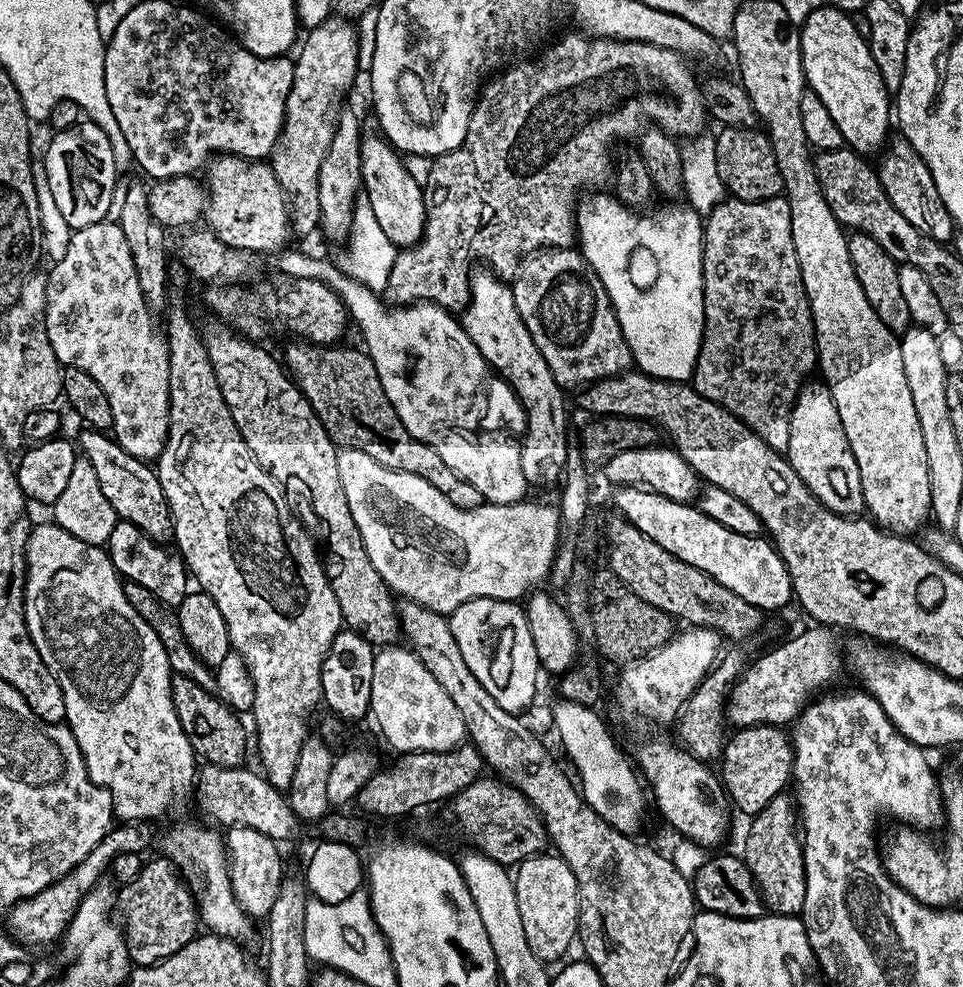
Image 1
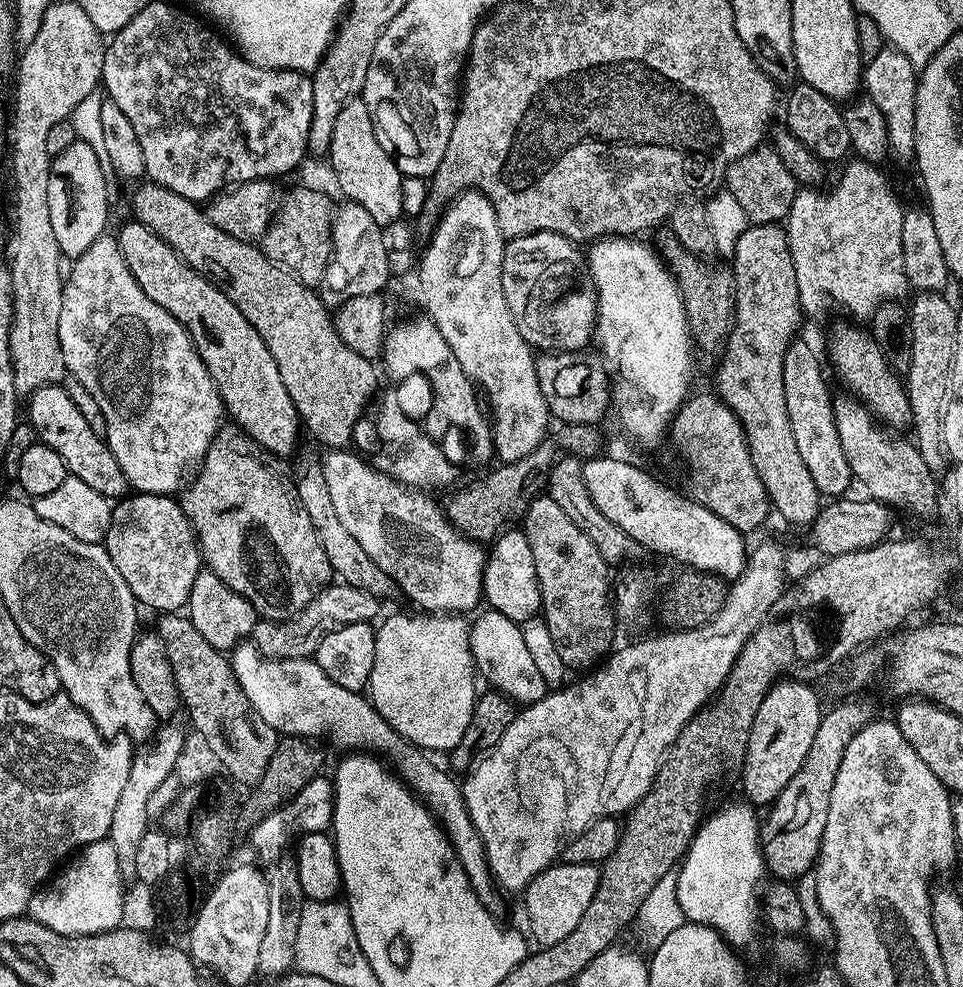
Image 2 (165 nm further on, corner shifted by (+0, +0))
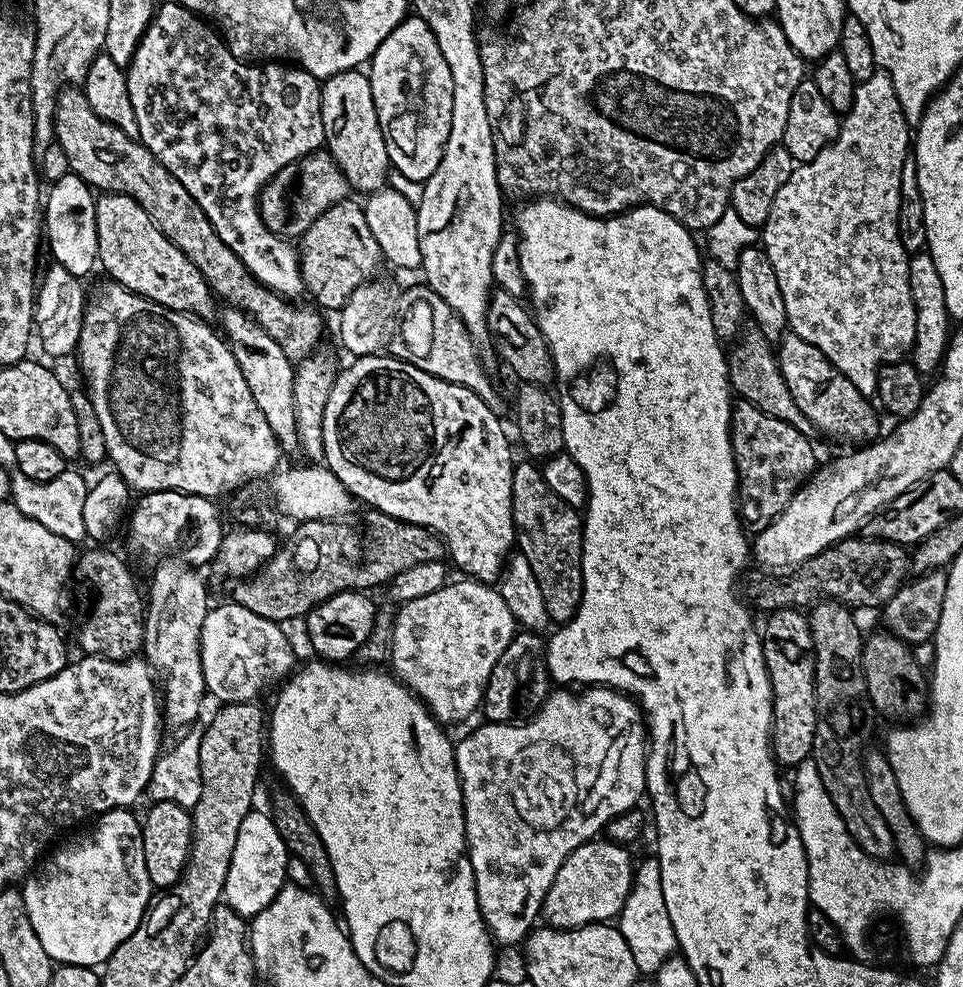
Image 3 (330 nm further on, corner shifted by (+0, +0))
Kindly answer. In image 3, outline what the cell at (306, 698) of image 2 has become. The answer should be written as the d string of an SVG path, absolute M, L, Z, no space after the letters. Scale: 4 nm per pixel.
M226 602L209 607L206 620L201 628L201 664L202 674L205 675L205 686L209 697L217 696L217 701L225 704L237 704L243 700L256 700L260 688L267 684L279 685L293 671L297 663L296 656L292 653L292 644L283 632L281 625L275 620L267 620L254 610L241 604Z

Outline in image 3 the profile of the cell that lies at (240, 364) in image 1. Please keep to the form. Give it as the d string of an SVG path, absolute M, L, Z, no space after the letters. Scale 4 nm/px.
M123 194L97 195L96 237L99 267L104 267L115 283L156 304L175 312L189 313L204 322L211 321L211 316L217 315L217 301L198 266L188 261L186 254L182 254L174 242L167 240L150 214L138 206L138 202Z

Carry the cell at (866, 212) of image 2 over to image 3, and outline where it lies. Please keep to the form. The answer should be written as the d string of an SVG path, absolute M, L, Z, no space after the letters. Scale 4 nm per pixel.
M877 70L870 78L859 81L854 94L854 102L848 112L843 113L840 122L840 132L832 143L826 145L822 154L809 164L800 164L790 174L790 182L778 190L778 198L774 198L774 206L770 206L770 218L762 225L762 247L770 258L770 266L774 266L774 275L778 277L778 287L782 289L782 302L786 302L786 318L788 328L797 332L803 340L818 346L822 354L833 366L864 396L871 397L876 391L877 372L885 363L884 355L895 348L911 349L916 329L914 314L914 298L910 294L910 278L908 277L909 253L905 252L900 241L900 187L902 186L902 166L910 159L910 121L905 116L898 102L898 94L894 94L894 82L890 82L890 74Z

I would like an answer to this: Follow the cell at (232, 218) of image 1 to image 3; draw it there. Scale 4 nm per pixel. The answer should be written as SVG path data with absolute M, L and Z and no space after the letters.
M349 198L330 206L298 240L300 273L307 295L312 295L321 309L343 308L350 294L373 279L377 275L376 267L382 264L380 247L374 242L374 234L370 234L364 209L354 200Z

